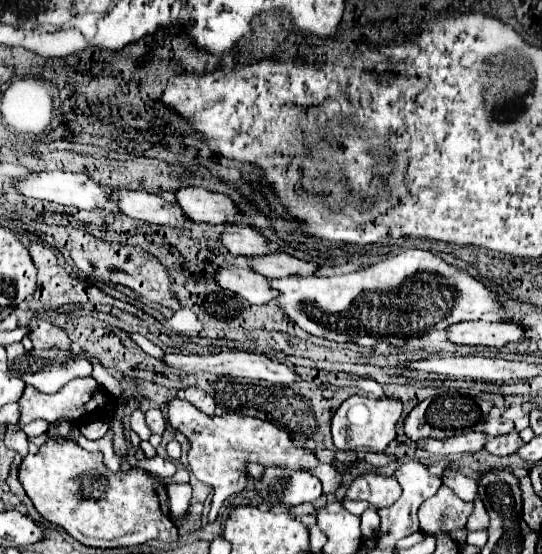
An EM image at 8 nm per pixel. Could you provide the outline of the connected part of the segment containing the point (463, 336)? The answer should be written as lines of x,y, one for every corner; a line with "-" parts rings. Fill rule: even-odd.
463,322
447,328
447,340
453,344
467,346
491,346
501,348
509,342
525,340
525,332
521,326
513,322

